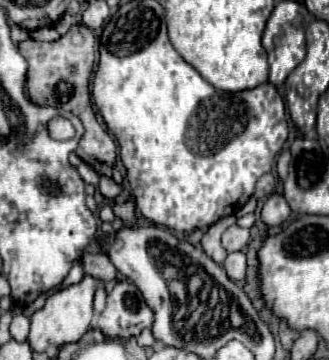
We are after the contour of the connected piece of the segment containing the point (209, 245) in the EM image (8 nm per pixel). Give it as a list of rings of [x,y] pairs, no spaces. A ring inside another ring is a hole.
[[[234,215],[220,219],[218,223],[214,223],[214,225],[204,233],[204,237],[202,237],[202,241],[200,241],[204,253],[206,253],[208,257],[212,257],[216,263],[222,263],[222,261],[226,259],[226,255],[228,255],[228,253],[222,249],[222,245],[220,245],[220,235],[222,235],[230,225],[234,225],[234,223],[236,223],[236,217],[234,217]]]

